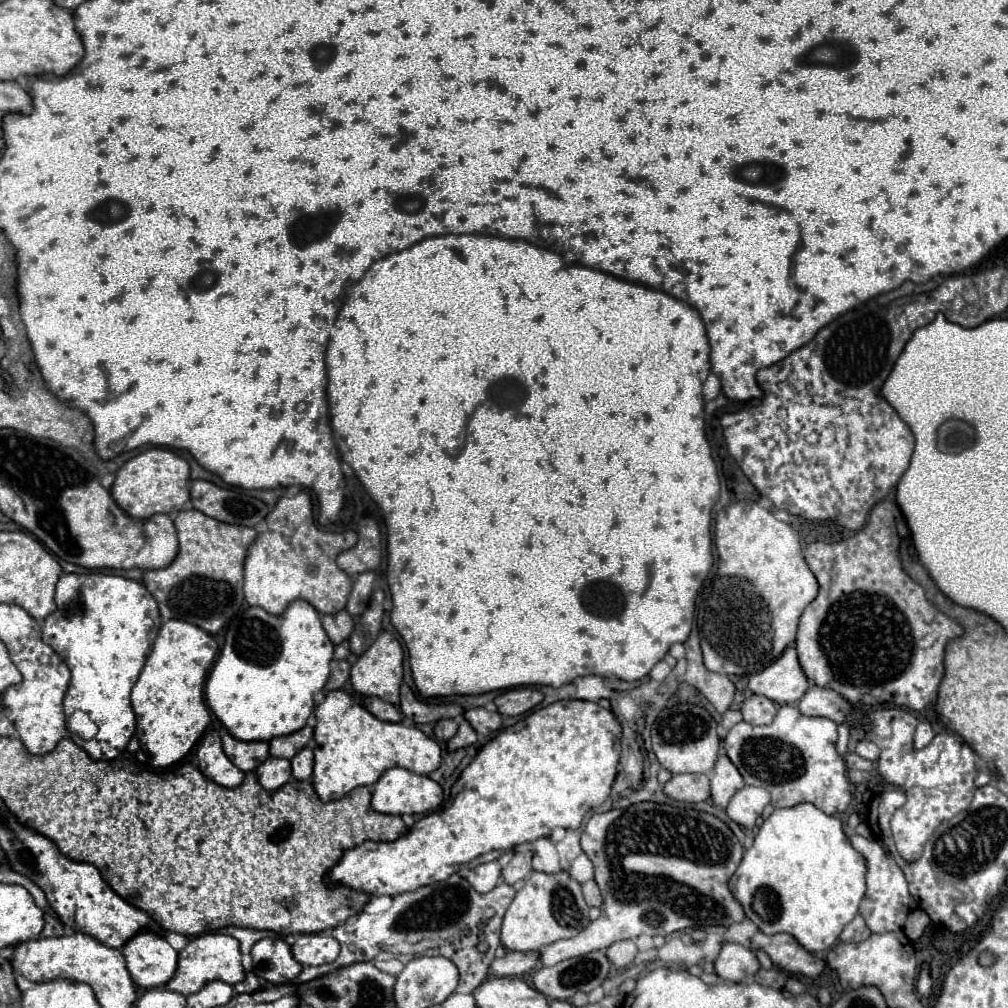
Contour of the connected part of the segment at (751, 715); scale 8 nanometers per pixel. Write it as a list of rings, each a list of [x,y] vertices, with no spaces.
[[[749,695],[741,705],[743,721],[751,725],[769,725],[777,713],[775,703],[765,695]]]

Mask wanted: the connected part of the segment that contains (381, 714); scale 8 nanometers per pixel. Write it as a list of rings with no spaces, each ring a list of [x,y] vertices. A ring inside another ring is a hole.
[[[371,697],[371,699],[365,699],[365,707],[367,707],[367,711],[371,711],[377,719],[381,719],[381,721],[401,721],[401,713],[399,713],[399,709],[395,707],[395,705],[391,705],[391,703],[385,703],[385,701],[381,701],[379,697]]]

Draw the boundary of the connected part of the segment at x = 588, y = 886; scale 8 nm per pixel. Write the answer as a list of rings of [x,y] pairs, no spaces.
[[[585,881],[583,883],[583,895],[585,895],[585,901],[587,901],[589,907],[601,907],[601,895],[599,895],[599,889],[597,889],[595,881]]]

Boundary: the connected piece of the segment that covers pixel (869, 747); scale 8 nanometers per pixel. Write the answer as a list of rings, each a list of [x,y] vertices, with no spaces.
[[[859,741],[855,751],[857,751],[857,755],[861,755],[861,757],[873,761],[873,763],[879,759],[879,753],[881,753],[879,747],[875,743],[871,743],[871,741]]]

